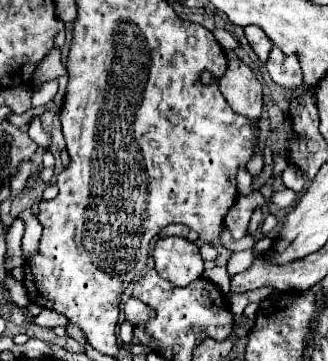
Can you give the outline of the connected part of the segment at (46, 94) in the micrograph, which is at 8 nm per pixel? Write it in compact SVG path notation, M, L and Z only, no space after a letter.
M55 79L53 81L49 81L49 83L45 83L41 89L35 89L33 91L33 107L43 107L55 97L55 93L58 91L58 80Z

